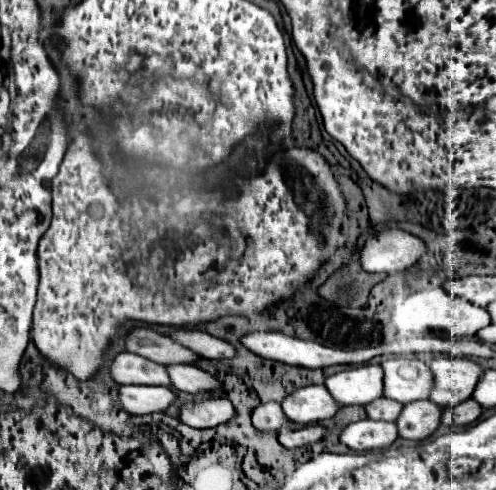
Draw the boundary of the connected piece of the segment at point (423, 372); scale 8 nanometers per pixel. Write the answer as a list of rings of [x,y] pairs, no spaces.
[[[393,357],[381,363],[383,395],[407,405],[409,401],[427,399],[433,387],[433,375],[421,359]]]

